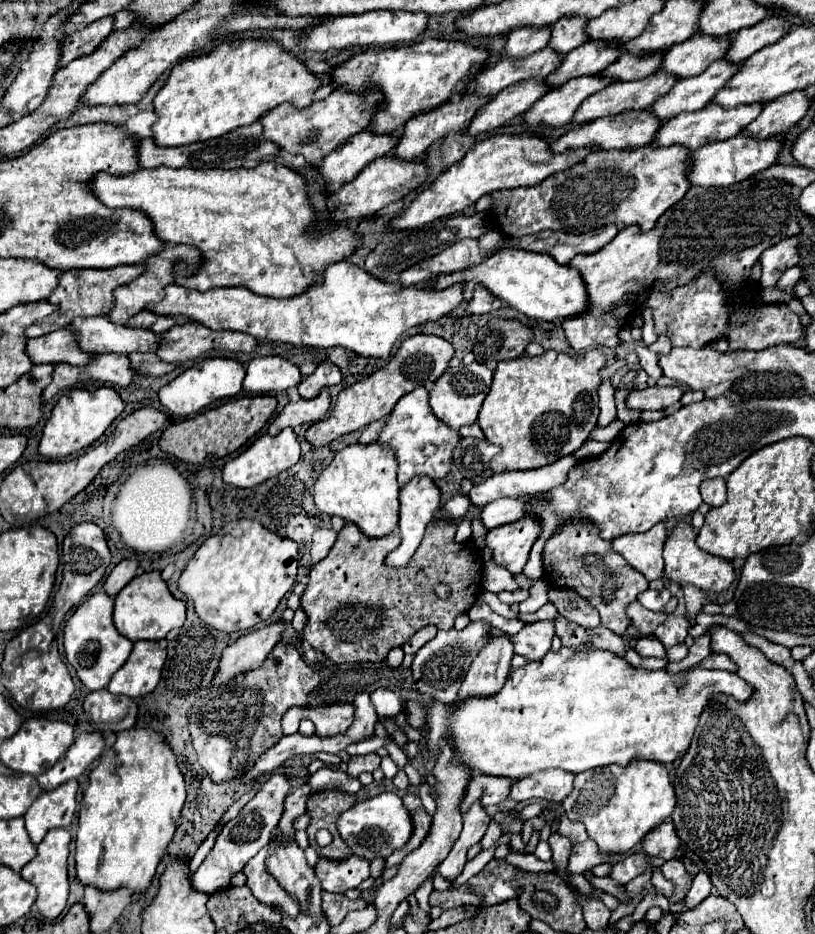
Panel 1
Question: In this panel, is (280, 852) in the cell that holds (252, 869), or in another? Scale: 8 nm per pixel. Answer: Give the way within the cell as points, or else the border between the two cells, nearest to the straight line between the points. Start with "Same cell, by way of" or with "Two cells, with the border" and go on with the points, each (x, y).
Two cells, with the border (269, 845), (270, 851), (265, 861), (267, 871), (273, 874), (278, 884), (283, 889), (286, 889), (292, 895), (292, 898), (298, 901), (301, 913)

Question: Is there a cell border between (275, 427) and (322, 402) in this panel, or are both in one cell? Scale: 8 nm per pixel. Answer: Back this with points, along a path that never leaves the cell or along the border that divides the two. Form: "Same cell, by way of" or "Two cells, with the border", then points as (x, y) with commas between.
Same cell, by way of (313, 411)

